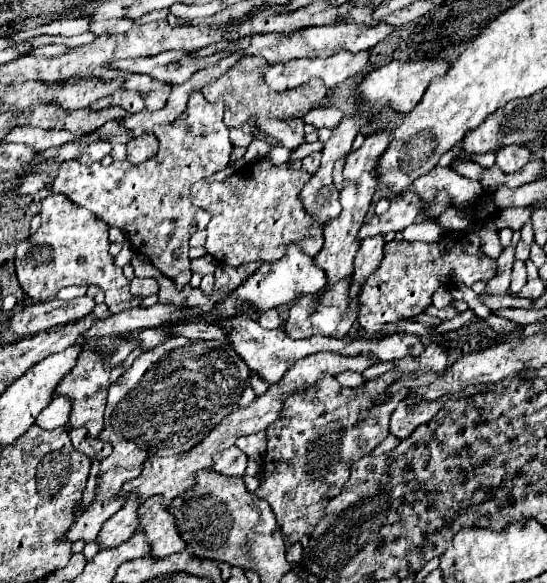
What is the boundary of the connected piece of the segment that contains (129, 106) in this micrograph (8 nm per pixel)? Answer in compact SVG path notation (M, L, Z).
M118 91L118 93L114 93L112 95L112 105L122 107L130 115L144 109L144 101L142 101L140 93L136 93L136 91Z

